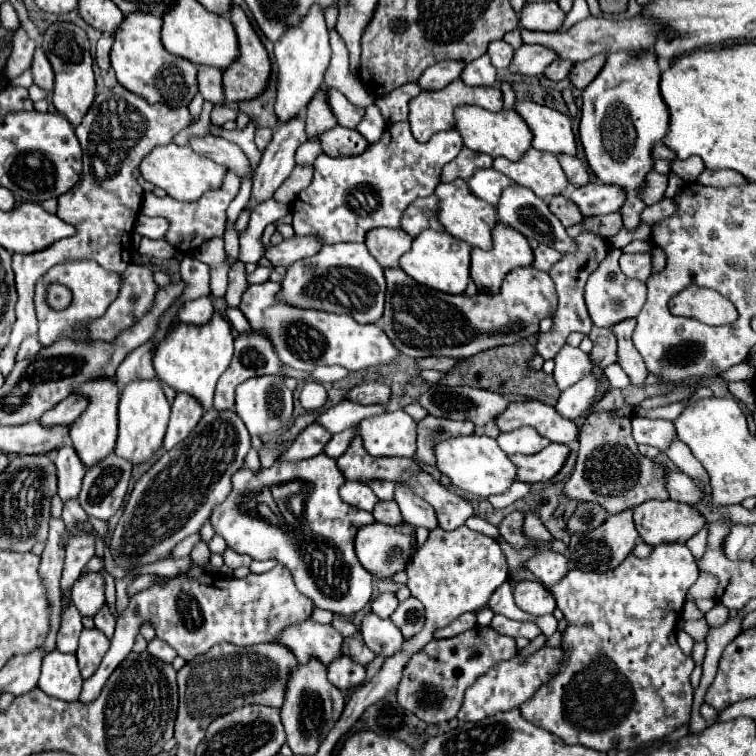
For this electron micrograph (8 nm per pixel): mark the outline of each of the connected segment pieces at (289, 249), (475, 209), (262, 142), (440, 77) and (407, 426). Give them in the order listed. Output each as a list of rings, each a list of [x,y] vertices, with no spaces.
[[[291,237],[287,241],[281,241],[281,245],[269,247],[265,251],[265,257],[273,263],[273,267],[285,265],[289,267],[291,263],[305,259],[309,255],[315,255],[321,251],[321,241],[317,241],[317,237]]]
[[[457,179],[453,183],[439,183],[437,189],[435,189],[435,195],[441,199],[441,203],[439,203],[439,209],[441,209],[439,211],[439,221],[443,223],[445,231],[451,233],[453,237],[461,239],[461,241],[467,241],[471,247],[479,247],[479,249],[489,251],[491,245],[493,245],[491,231],[497,225],[495,207],[481,201],[481,199],[477,199],[475,195],[471,195],[463,179]]]
[[[267,127],[257,129],[257,133],[255,133],[255,143],[257,143],[257,149],[259,149],[259,151],[265,151],[265,145],[269,145],[271,137],[273,137],[273,131],[271,131],[271,129],[267,129]]]
[[[441,61],[439,65],[425,69],[425,73],[417,79],[417,85],[421,87],[421,91],[439,91],[447,83],[457,79],[463,67],[465,63],[459,63],[459,61]]]
[[[383,413],[359,423],[359,433],[371,457],[413,457],[417,423],[405,413]]]

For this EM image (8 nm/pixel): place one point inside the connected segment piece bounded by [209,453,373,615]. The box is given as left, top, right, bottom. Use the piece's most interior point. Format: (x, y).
(292, 512)

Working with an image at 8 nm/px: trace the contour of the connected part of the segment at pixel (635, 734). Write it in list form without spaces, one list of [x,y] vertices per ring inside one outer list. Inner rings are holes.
[[[671,543],[653,547],[653,553],[647,559],[637,559],[631,553],[617,569],[607,573],[569,569],[567,577],[557,581],[557,585],[543,585],[551,591],[557,607],[567,619],[563,649],[569,651],[569,661],[553,681],[545,683],[531,701],[521,705],[521,715],[565,743],[583,745],[603,753],[609,749],[627,751],[647,741],[663,739],[679,725],[687,723],[691,719],[693,703],[693,687],[689,683],[693,659],[679,649],[675,629],[687,591],[697,577],[699,571],[691,551],[685,545]]]

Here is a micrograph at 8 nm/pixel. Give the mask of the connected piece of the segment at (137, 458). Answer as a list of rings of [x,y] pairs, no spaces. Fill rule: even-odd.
[[[137,379],[123,387],[121,401],[119,401],[119,437],[115,445],[115,453],[125,457],[133,465],[147,461],[161,445],[169,423],[169,409],[171,405],[165,399],[161,381],[155,379]]]

